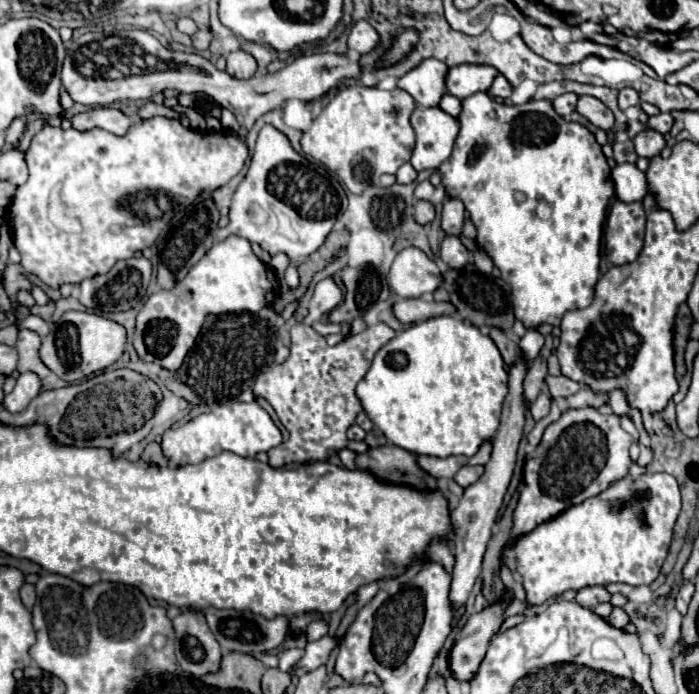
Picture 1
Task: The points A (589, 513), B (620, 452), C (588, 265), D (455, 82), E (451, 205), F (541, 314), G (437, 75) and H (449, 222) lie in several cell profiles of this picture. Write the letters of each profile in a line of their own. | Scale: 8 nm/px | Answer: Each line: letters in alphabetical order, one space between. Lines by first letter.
A
B
C F
D
E H
G

